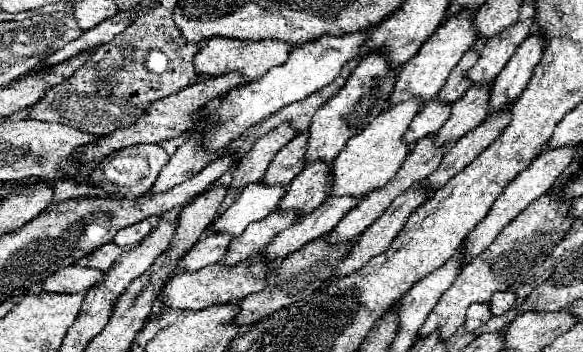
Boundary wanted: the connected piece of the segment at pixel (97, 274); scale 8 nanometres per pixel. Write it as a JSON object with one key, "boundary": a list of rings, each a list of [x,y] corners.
{"boundary":[[[75,263],[69,267],[61,267],[49,277],[45,277],[41,287],[51,293],[85,293],[101,279],[103,279],[103,273],[99,269],[81,267]]]}

